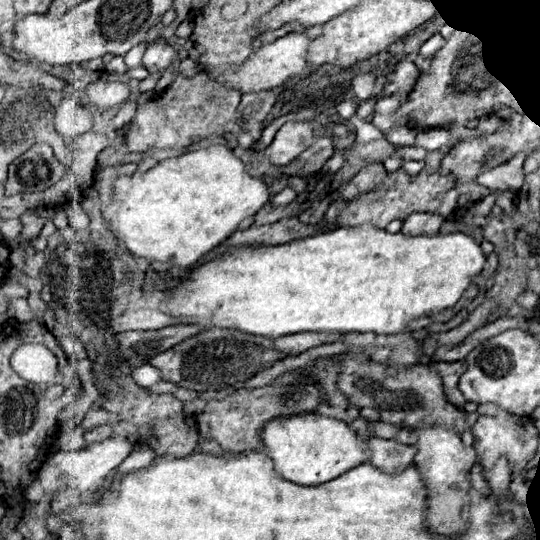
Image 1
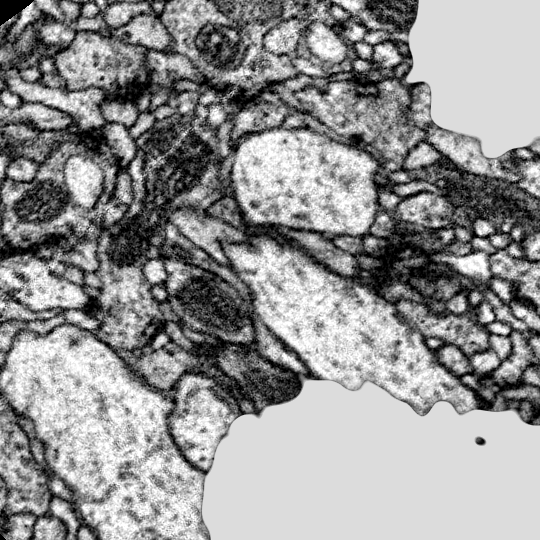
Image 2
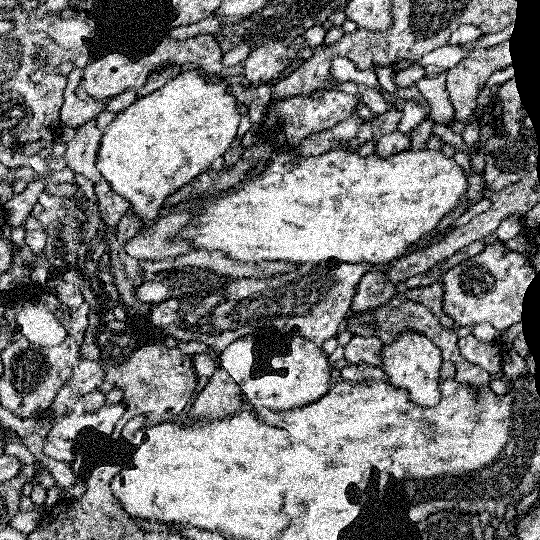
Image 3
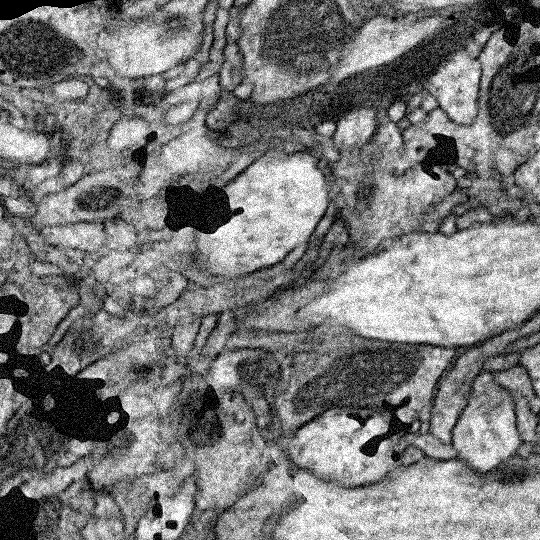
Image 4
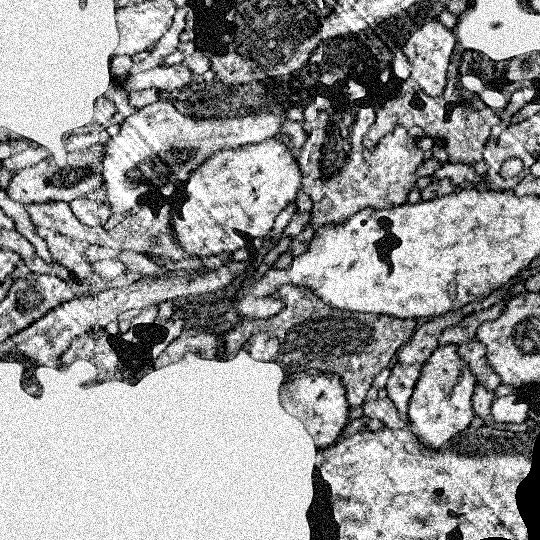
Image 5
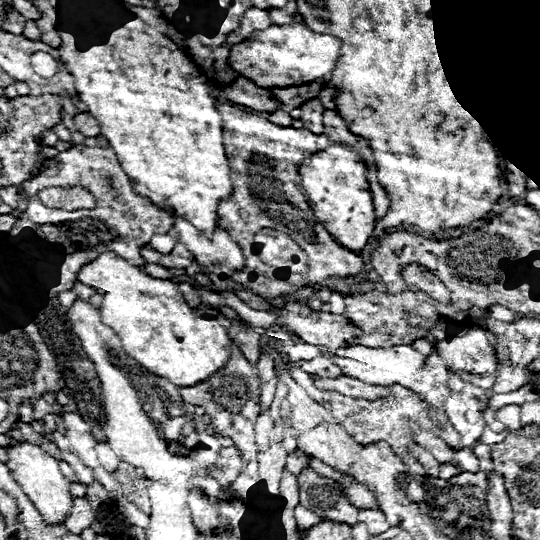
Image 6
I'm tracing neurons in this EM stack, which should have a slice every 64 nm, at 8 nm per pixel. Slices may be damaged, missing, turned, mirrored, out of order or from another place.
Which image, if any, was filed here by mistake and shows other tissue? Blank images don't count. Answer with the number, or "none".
none

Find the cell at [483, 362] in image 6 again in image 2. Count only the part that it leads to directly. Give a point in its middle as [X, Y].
[27, 278]

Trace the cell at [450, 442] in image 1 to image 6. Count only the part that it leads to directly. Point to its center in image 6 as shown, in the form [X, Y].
[283, 55]

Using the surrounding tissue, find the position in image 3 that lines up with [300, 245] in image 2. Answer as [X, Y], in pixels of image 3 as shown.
[208, 184]

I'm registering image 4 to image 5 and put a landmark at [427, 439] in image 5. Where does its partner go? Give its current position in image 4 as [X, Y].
[472, 467]

